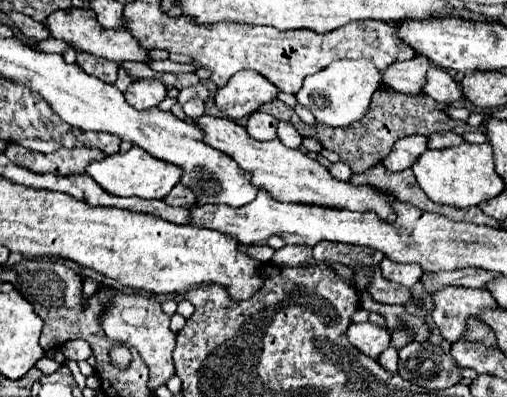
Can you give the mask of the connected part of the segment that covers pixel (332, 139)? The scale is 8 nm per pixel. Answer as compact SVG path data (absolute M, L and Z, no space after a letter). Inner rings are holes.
M381 86L375 96L371 98L371 108L367 110L367 116L363 116L363 120L357 120L355 124L349 124L347 128L331 128L331 126L325 126L325 124L317 124L315 128L309 128L305 126L297 114L285 106L281 100L273 100L269 104L263 104L259 110L275 116L275 118L281 118L281 120L287 120L291 122L301 136L311 136L311 138L317 138L323 148L327 150L333 150L341 156L341 162L349 164L349 168L353 172L365 172L367 168L379 164L393 148L393 144L403 138L403 136L411 136L411 134L425 134L425 136L431 136L433 132L455 132L455 134L467 134L467 132L473 132L473 128L467 124L467 122L461 122L461 120L453 120L449 118L443 110L439 110L435 106L435 100L431 100L427 94L417 94L417 96L409 96L409 94L401 94L401 92L395 92L387 86Z

